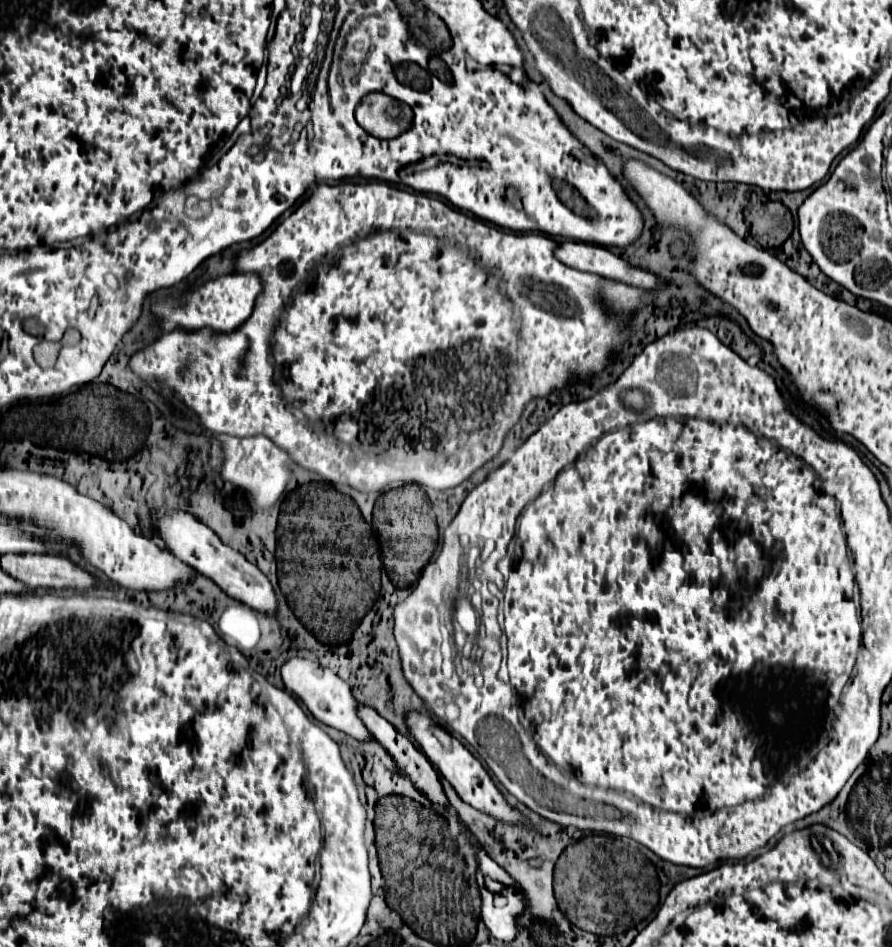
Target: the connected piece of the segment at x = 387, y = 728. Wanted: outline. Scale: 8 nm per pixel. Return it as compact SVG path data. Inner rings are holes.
M360 706L360 718L364 718L364 724L372 730L374 738L392 754L398 768L406 772L424 796L432 798L432 802L440 802L442 806L450 806L442 792L438 772L404 734L400 734L386 718L380 718L380 714L368 706Z

